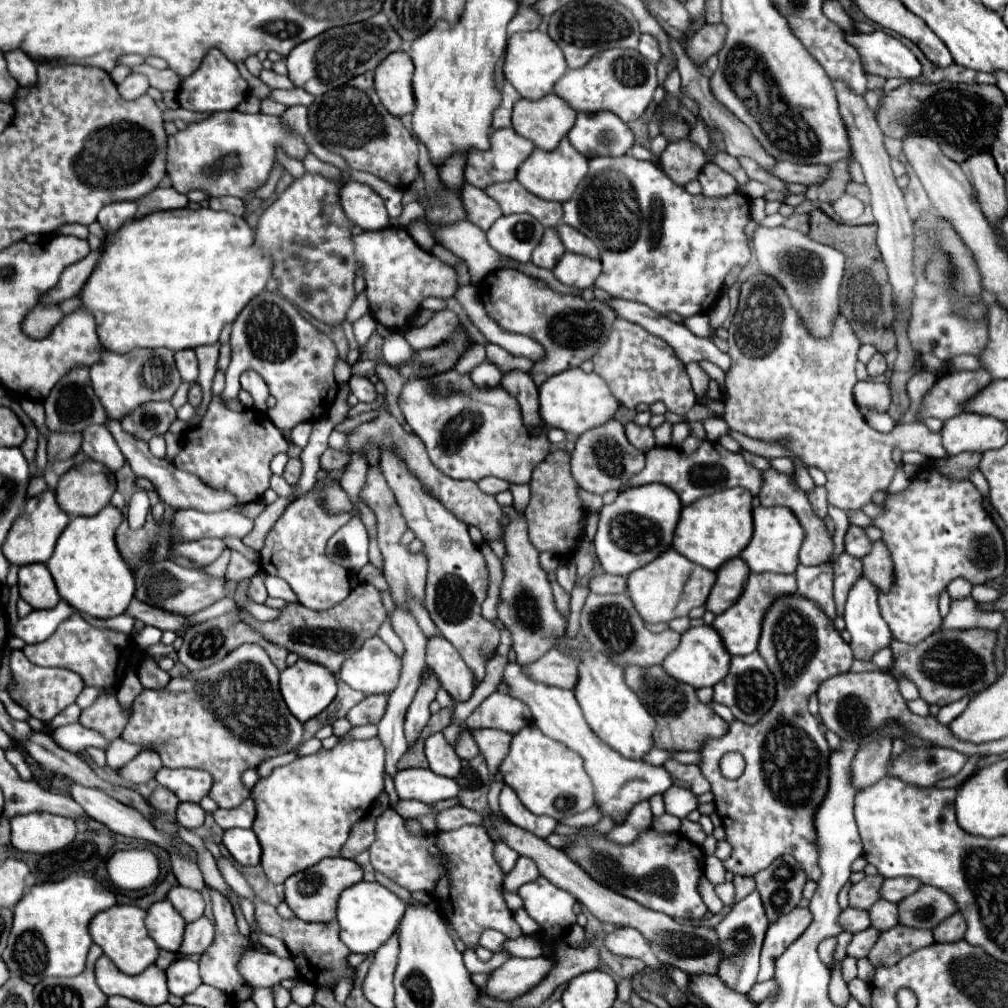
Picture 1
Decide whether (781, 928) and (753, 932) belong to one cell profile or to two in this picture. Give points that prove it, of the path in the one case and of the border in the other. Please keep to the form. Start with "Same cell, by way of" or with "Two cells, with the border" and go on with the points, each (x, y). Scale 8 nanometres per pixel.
Two cells, with the border (757, 983), (757, 976), (760, 970), (761, 948), (763, 945), (765, 932), (769, 927), (770, 921)

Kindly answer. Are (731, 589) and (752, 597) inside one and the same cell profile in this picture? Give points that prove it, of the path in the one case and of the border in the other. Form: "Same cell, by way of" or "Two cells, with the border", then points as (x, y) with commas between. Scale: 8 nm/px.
Two cells, with the border (716, 615), (726, 612), (739, 600), (741, 594), (745, 591), (752, 571)

